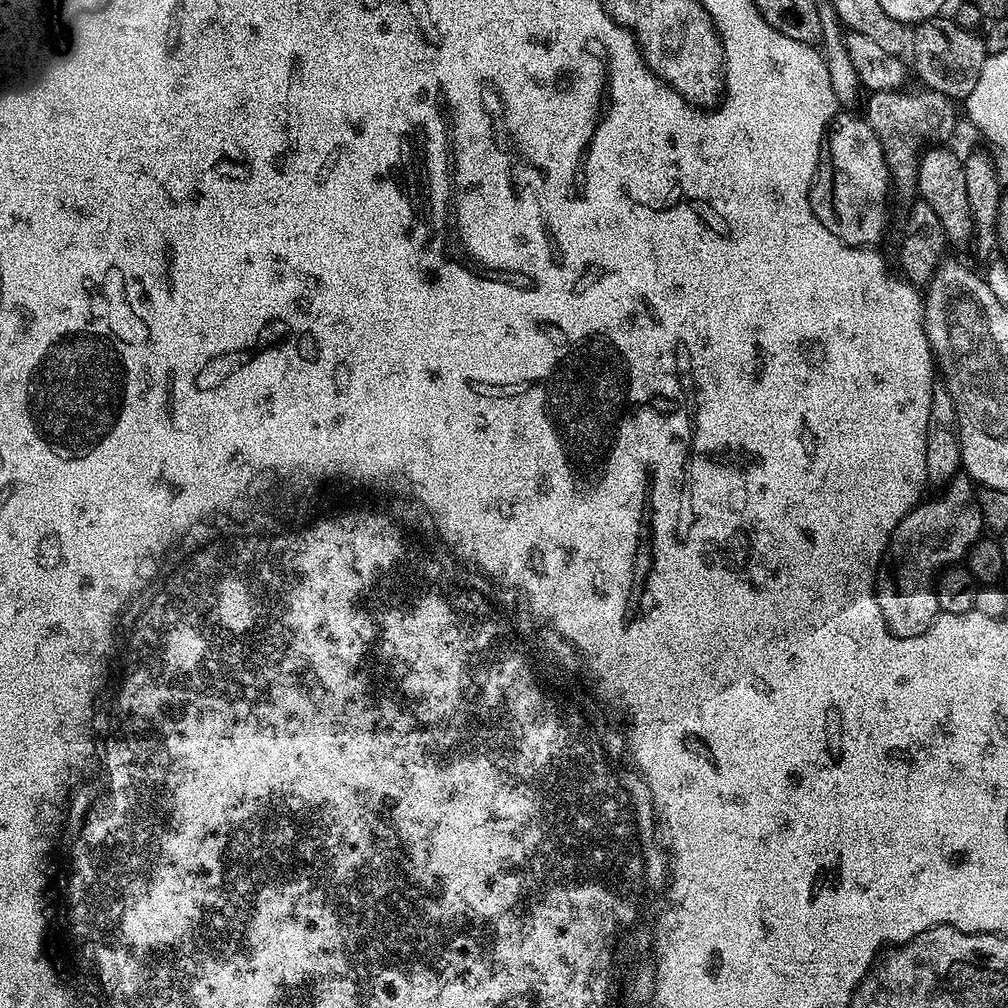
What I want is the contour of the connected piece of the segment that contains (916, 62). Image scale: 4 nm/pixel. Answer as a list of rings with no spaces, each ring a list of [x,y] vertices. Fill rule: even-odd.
[[[943,15],[932,16],[928,20],[921,20],[910,32],[910,52],[912,48],[912,64],[920,75],[920,80],[925,89],[933,92],[941,92],[953,102],[967,101],[970,90],[978,82],[978,74],[982,74],[982,66],[986,59],[983,39],[976,32],[967,32],[962,26],[958,26],[955,19],[944,20]]]

